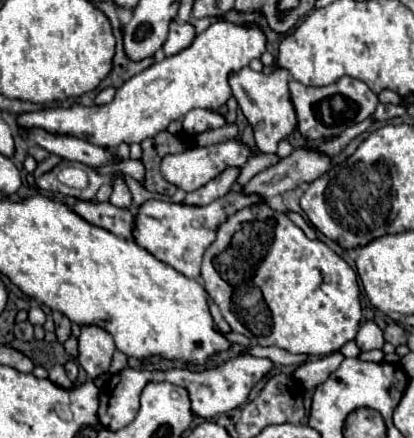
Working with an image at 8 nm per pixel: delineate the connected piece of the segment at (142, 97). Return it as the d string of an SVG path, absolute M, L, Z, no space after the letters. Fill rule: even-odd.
M219 20L215 24L211 24L205 32L197 34L193 44L187 46L185 50L167 56L161 62L155 62L153 66L149 66L147 70L143 70L141 74L129 78L115 94L111 104L105 106L83 106L83 104L75 104L71 108L49 108L49 110L41 110L41 112L31 112L31 114L21 114L17 116L17 124L21 128L43 128L47 132L53 134L71 134L77 138L83 138L91 144L103 146L103 148L111 148L115 150L121 142L143 142L145 138L153 138L155 134L159 134L161 130L165 130L169 126L169 122L183 118L189 110L193 108L207 108L207 110L217 110L221 104L225 104L231 96L231 86L229 86L229 74L231 72L239 72L241 68L245 68L253 58L259 58L267 48L267 38L263 34L263 30L253 22L253 24L233 24L227 20Z

